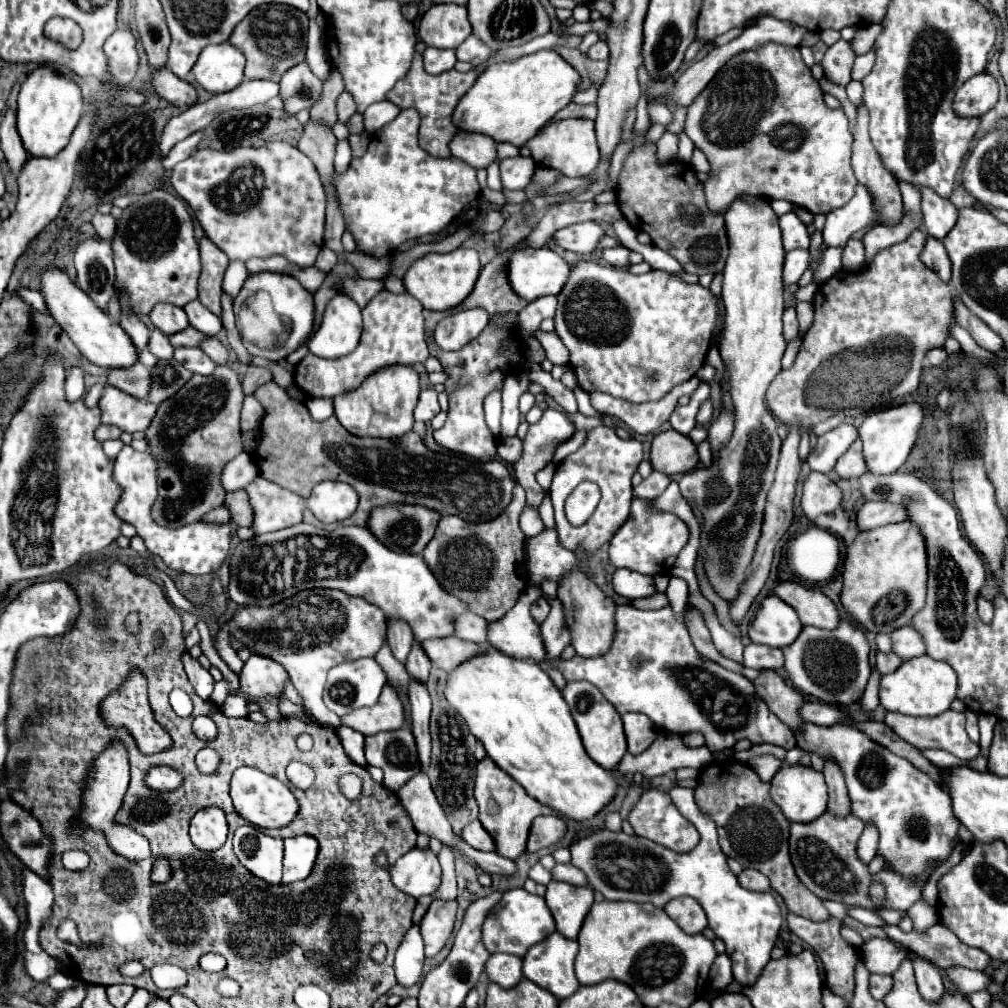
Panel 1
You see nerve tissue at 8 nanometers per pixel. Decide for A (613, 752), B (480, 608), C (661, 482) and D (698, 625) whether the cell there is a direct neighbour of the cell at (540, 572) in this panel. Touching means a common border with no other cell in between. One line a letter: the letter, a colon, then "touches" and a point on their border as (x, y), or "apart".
A: apart
B: touches (525, 553)
C: apart
D: apart

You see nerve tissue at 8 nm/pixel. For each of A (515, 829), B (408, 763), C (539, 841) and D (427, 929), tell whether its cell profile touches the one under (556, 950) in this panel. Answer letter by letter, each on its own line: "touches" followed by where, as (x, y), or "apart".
A: apart
B: apart
C: apart
D: apart

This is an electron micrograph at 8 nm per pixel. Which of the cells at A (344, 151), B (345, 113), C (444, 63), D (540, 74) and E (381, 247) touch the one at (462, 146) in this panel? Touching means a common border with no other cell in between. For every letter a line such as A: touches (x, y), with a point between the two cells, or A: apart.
A: apart
B: apart
C: apart
D: touches (479, 133)
E: touches (464, 161)

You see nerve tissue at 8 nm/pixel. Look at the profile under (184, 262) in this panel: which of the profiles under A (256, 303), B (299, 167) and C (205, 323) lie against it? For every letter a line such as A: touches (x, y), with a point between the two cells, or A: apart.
A: apart
B: touches (184, 201)
C: touches (188, 302)

